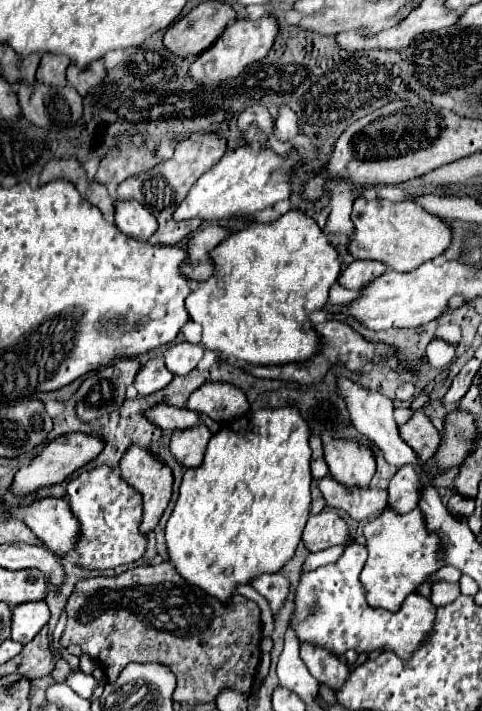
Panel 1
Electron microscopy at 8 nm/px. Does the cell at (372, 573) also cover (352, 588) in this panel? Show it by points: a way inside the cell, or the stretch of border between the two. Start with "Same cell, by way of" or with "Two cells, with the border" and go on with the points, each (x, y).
Two cells, with the border (365, 545), (368, 550), (368, 558), (361, 572), (360, 579), (365, 587), (369, 606), (397, 613), (404, 604), (406, 597), (410, 593), (417, 591)

